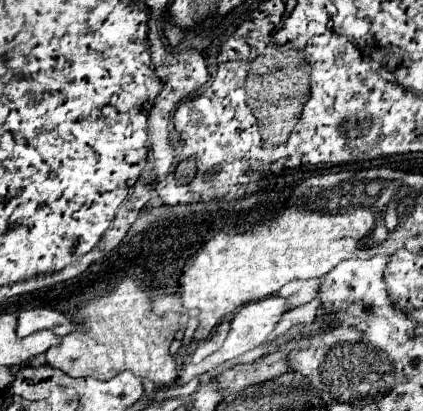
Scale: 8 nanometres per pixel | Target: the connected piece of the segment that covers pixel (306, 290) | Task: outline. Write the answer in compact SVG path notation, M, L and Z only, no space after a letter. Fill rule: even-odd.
M322 278L290 282L290 284L286 284L278 294L284 296L284 298L288 298L290 304L300 306L300 304L306 304L306 302L310 302L310 300L316 298L318 288L320 288L320 282L322 282Z

